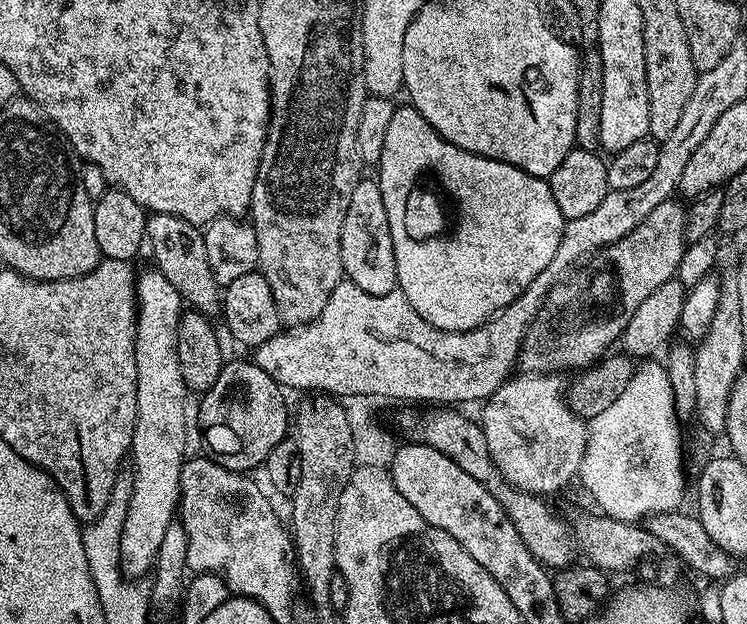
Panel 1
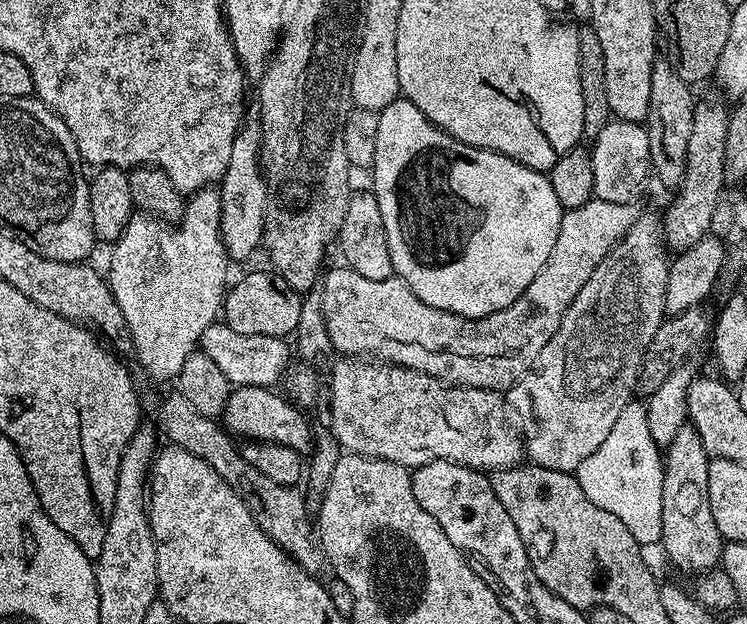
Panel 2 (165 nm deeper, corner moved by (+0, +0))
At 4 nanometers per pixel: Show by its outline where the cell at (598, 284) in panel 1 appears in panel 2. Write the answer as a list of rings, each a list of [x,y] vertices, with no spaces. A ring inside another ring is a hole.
[[[697,99],[696,109],[694,110],[694,126],[690,134],[690,146],[686,146],[686,166],[687,172],[684,174],[684,180],[681,182],[676,196],[672,200],[672,205],[665,212],[662,212],[662,223],[664,225],[663,241],[673,253],[679,254],[693,248],[696,243],[710,233],[710,218],[714,215],[714,206],[722,203],[720,196],[726,191],[724,182],[724,167],[726,166],[726,134],[728,133],[728,113],[729,105],[724,105],[723,99],[703,100]]]

